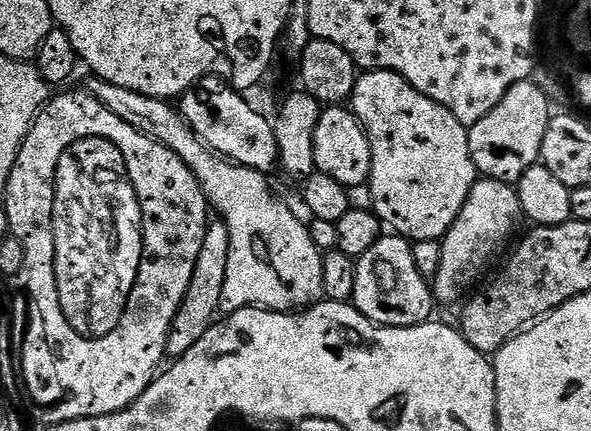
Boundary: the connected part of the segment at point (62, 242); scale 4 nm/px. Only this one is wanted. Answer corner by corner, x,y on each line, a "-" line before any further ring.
84,138
83,140
77,140
76,143
62,155
60,162
56,166
52,218
54,219
54,237
56,238
56,290
60,294
60,306
64,310
66,321
68,321
80,335
87,338
103,336
112,330
116,330
116,326
120,322
120,318
126,309
128,298
132,294
132,286
136,282
136,274
140,270
144,245
142,242
142,211
140,210
140,202
136,198
136,190
132,186
132,182
126,173
124,154
120,154
120,150
116,150
116,146
112,146
112,142
108,142
104,138

